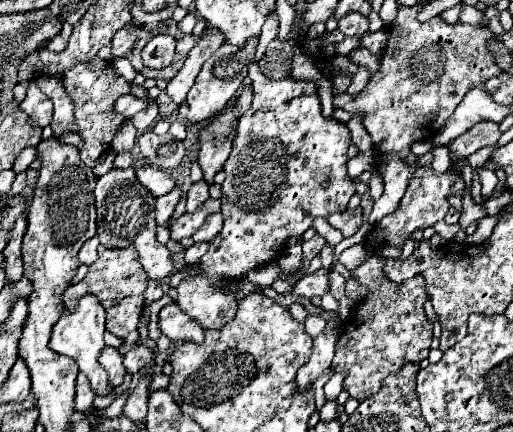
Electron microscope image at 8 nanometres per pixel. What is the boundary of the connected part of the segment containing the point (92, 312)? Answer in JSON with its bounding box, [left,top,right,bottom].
[49,296,113,396]

